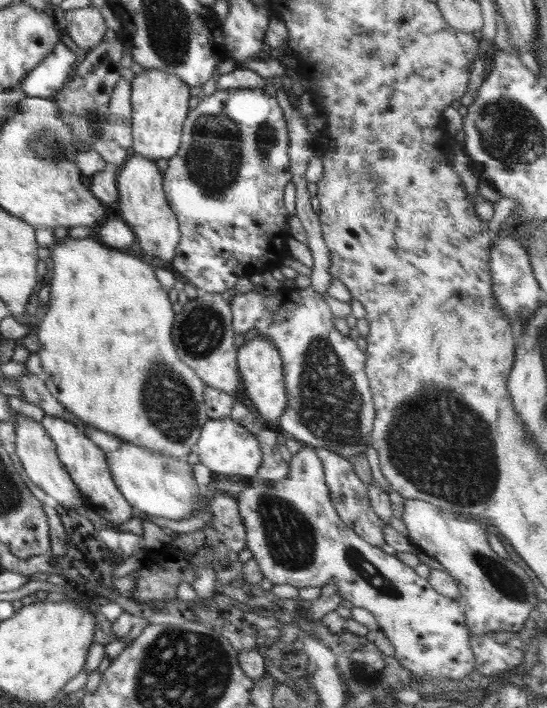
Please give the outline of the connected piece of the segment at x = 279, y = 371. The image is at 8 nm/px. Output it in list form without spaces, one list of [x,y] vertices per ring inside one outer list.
[[[255,336],[237,350],[237,365],[246,398],[257,408],[258,417],[269,423],[280,419],[287,405],[287,392],[279,350],[265,336]]]

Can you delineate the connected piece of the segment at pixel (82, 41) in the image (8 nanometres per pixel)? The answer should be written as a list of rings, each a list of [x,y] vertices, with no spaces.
[[[95,7],[78,8],[66,11],[66,31],[78,48],[90,52],[101,43],[106,22]]]

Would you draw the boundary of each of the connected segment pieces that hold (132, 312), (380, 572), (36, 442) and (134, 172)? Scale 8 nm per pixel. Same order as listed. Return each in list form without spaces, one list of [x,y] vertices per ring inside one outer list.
[[[96,236],[82,239],[68,239],[66,237],[60,243],[54,243],[50,247],[51,258],[54,260],[54,276],[50,282],[49,311],[39,320],[38,344],[40,349],[37,355],[42,361],[42,377],[50,394],[57,398],[64,408],[74,414],[80,423],[91,425],[93,428],[112,434],[122,441],[132,443],[152,453],[162,453],[176,459],[186,459],[189,453],[195,449],[196,442],[202,432],[202,426],[208,422],[208,414],[203,401],[205,389],[204,381],[188,366],[186,366],[174,352],[172,346],[172,326],[175,313],[172,302],[166,291],[156,279],[154,267],[143,262],[140,258],[116,252],[100,242]]]
[[[304,445],[300,452],[292,456],[288,468],[286,478],[276,482],[268,483],[255,476],[252,486],[236,497],[246,528],[245,550],[249,550],[252,558],[258,561],[263,578],[274,584],[291,584],[298,589],[322,587],[333,582],[342,598],[374,615],[379,630],[394,646],[394,658],[410,670],[418,682],[427,679],[441,684],[468,677],[475,669],[475,656],[470,646],[469,630],[465,626],[465,614],[459,602],[438,593],[427,578],[402,564],[398,558],[366,542],[342,522],[330,500],[322,462],[314,447]]]
[[[20,413],[14,414],[10,422],[14,423],[16,432],[16,450],[20,461],[22,461],[22,471],[26,478],[30,479],[44,494],[52,497],[57,504],[65,509],[79,509],[88,506],[88,501],[76,484],[70,479],[70,475],[64,469],[64,465],[58,459],[56,445],[50,436],[45,432],[43,426],[35,422],[34,419]]]
[[[130,153],[117,171],[117,191],[119,200],[116,209],[119,218],[122,217],[123,222],[134,231],[142,252],[172,261],[175,248],[181,239],[181,232],[176,216],[166,200],[163,191],[163,174],[156,166],[156,160]]]

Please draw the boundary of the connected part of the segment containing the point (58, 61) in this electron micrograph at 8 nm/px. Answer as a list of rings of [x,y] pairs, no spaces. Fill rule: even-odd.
[[[60,42],[38,66],[32,68],[18,89],[24,91],[28,97],[54,97],[67,84],[76,60],[76,54]]]

